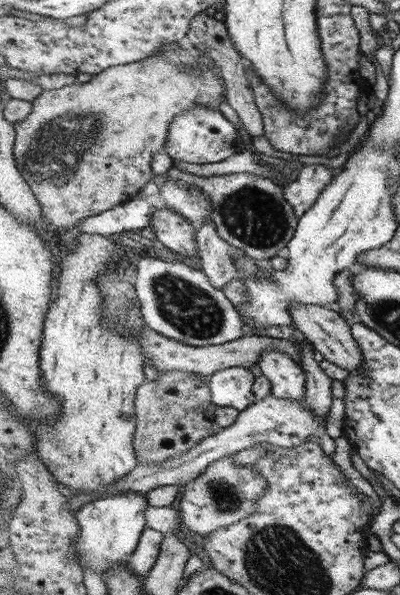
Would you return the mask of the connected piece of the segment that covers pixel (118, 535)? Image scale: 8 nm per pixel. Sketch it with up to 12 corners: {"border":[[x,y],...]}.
{"border":[[144,492],[87,503],[77,555],[100,574],[127,563],[147,530]]}

